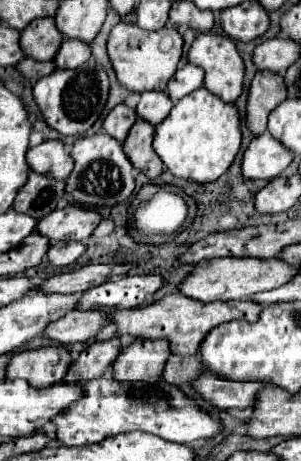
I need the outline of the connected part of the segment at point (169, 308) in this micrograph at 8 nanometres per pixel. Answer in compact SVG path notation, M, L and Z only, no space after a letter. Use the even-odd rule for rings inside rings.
M170 294L162 300L134 310L114 310L110 314L112 322L118 326L120 334L132 334L138 338L166 338L170 342L172 352L176 354L196 354L200 350L202 338L214 328L230 320L244 318L248 322L258 322L262 312L262 304L252 300L230 300L230 302L194 302L192 298L186 298L184 294Z

